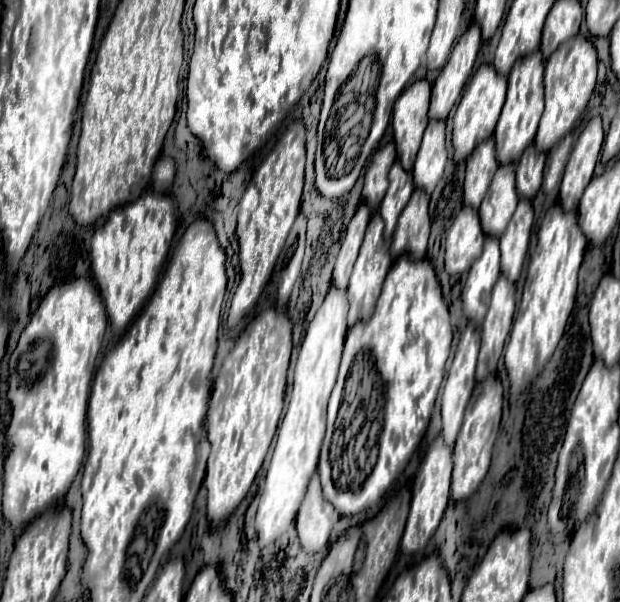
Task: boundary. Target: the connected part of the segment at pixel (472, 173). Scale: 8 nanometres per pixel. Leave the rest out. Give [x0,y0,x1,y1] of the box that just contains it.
[463,139,499,209]

